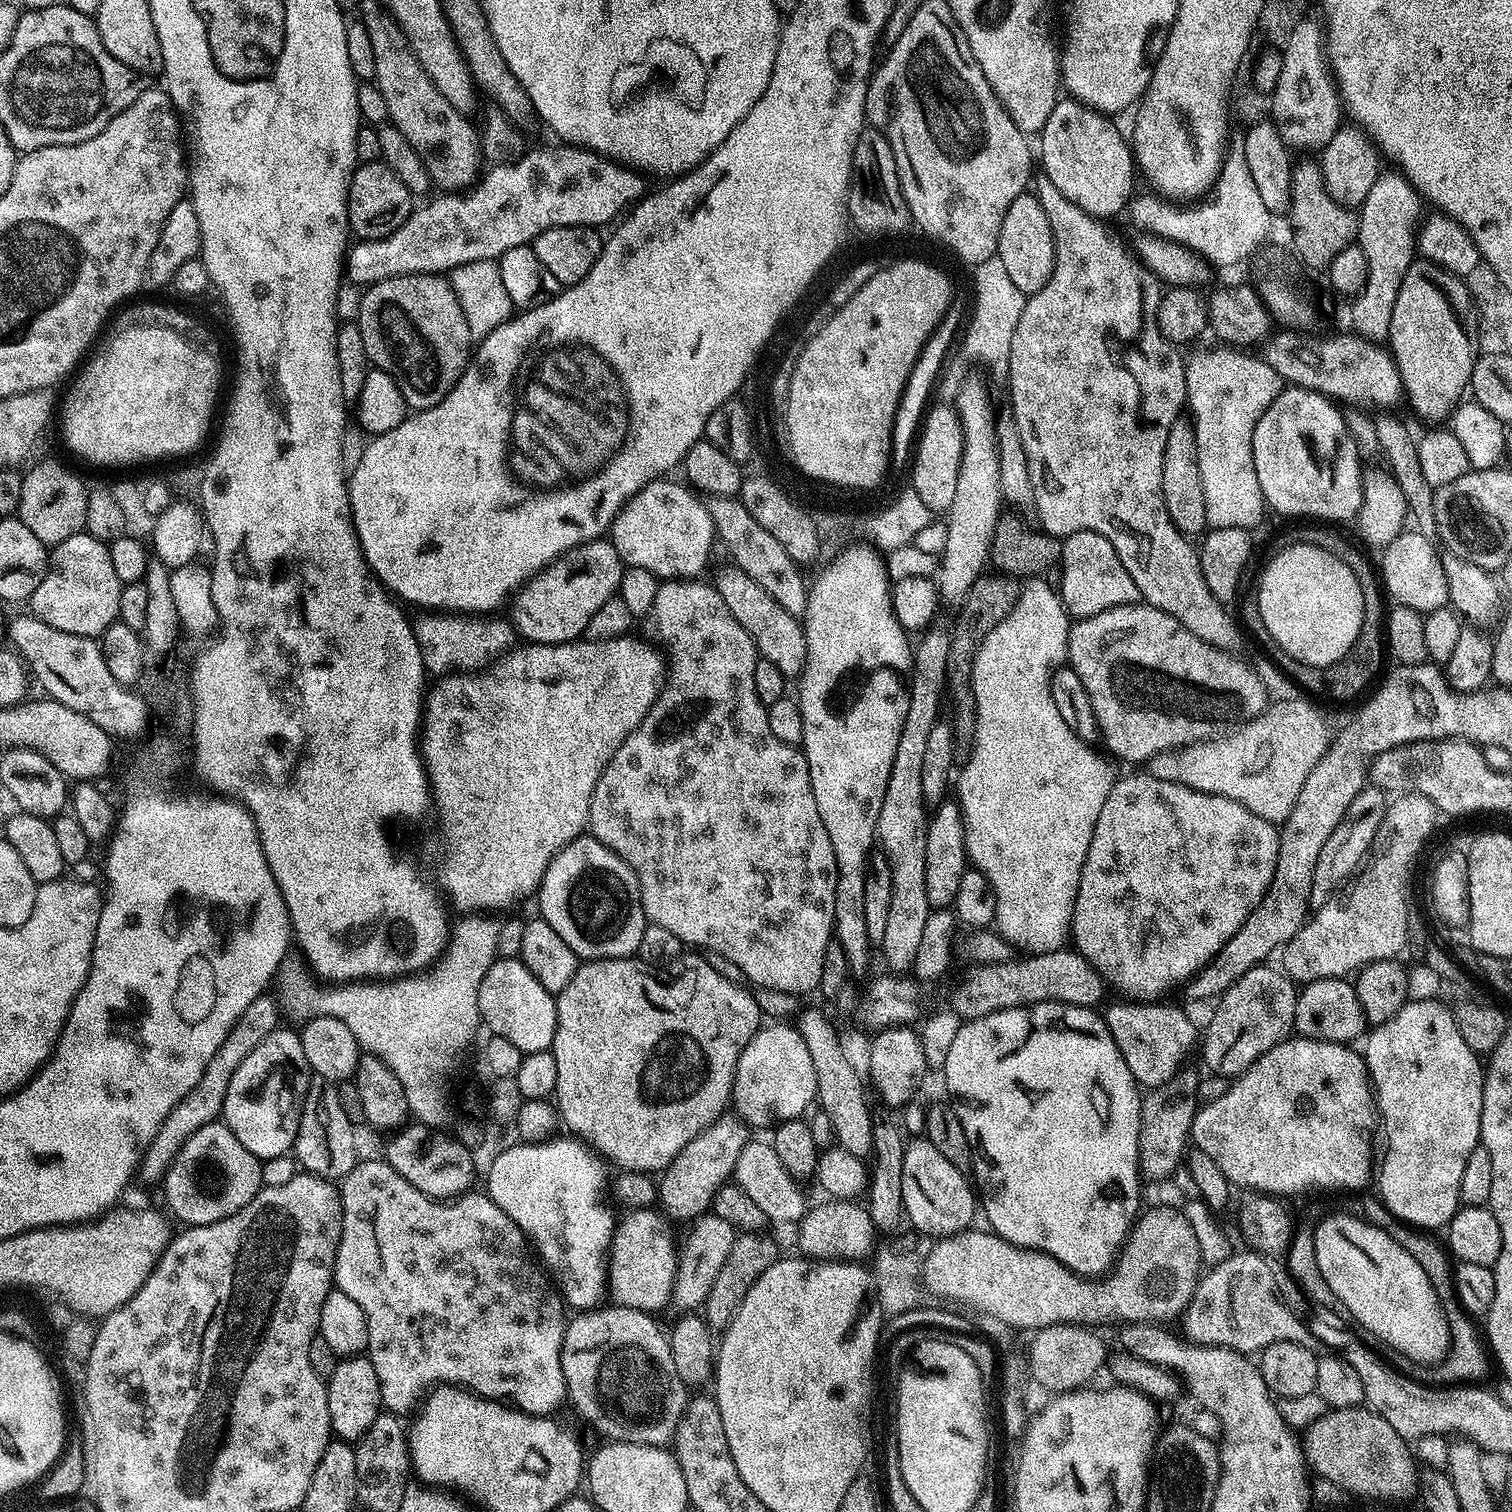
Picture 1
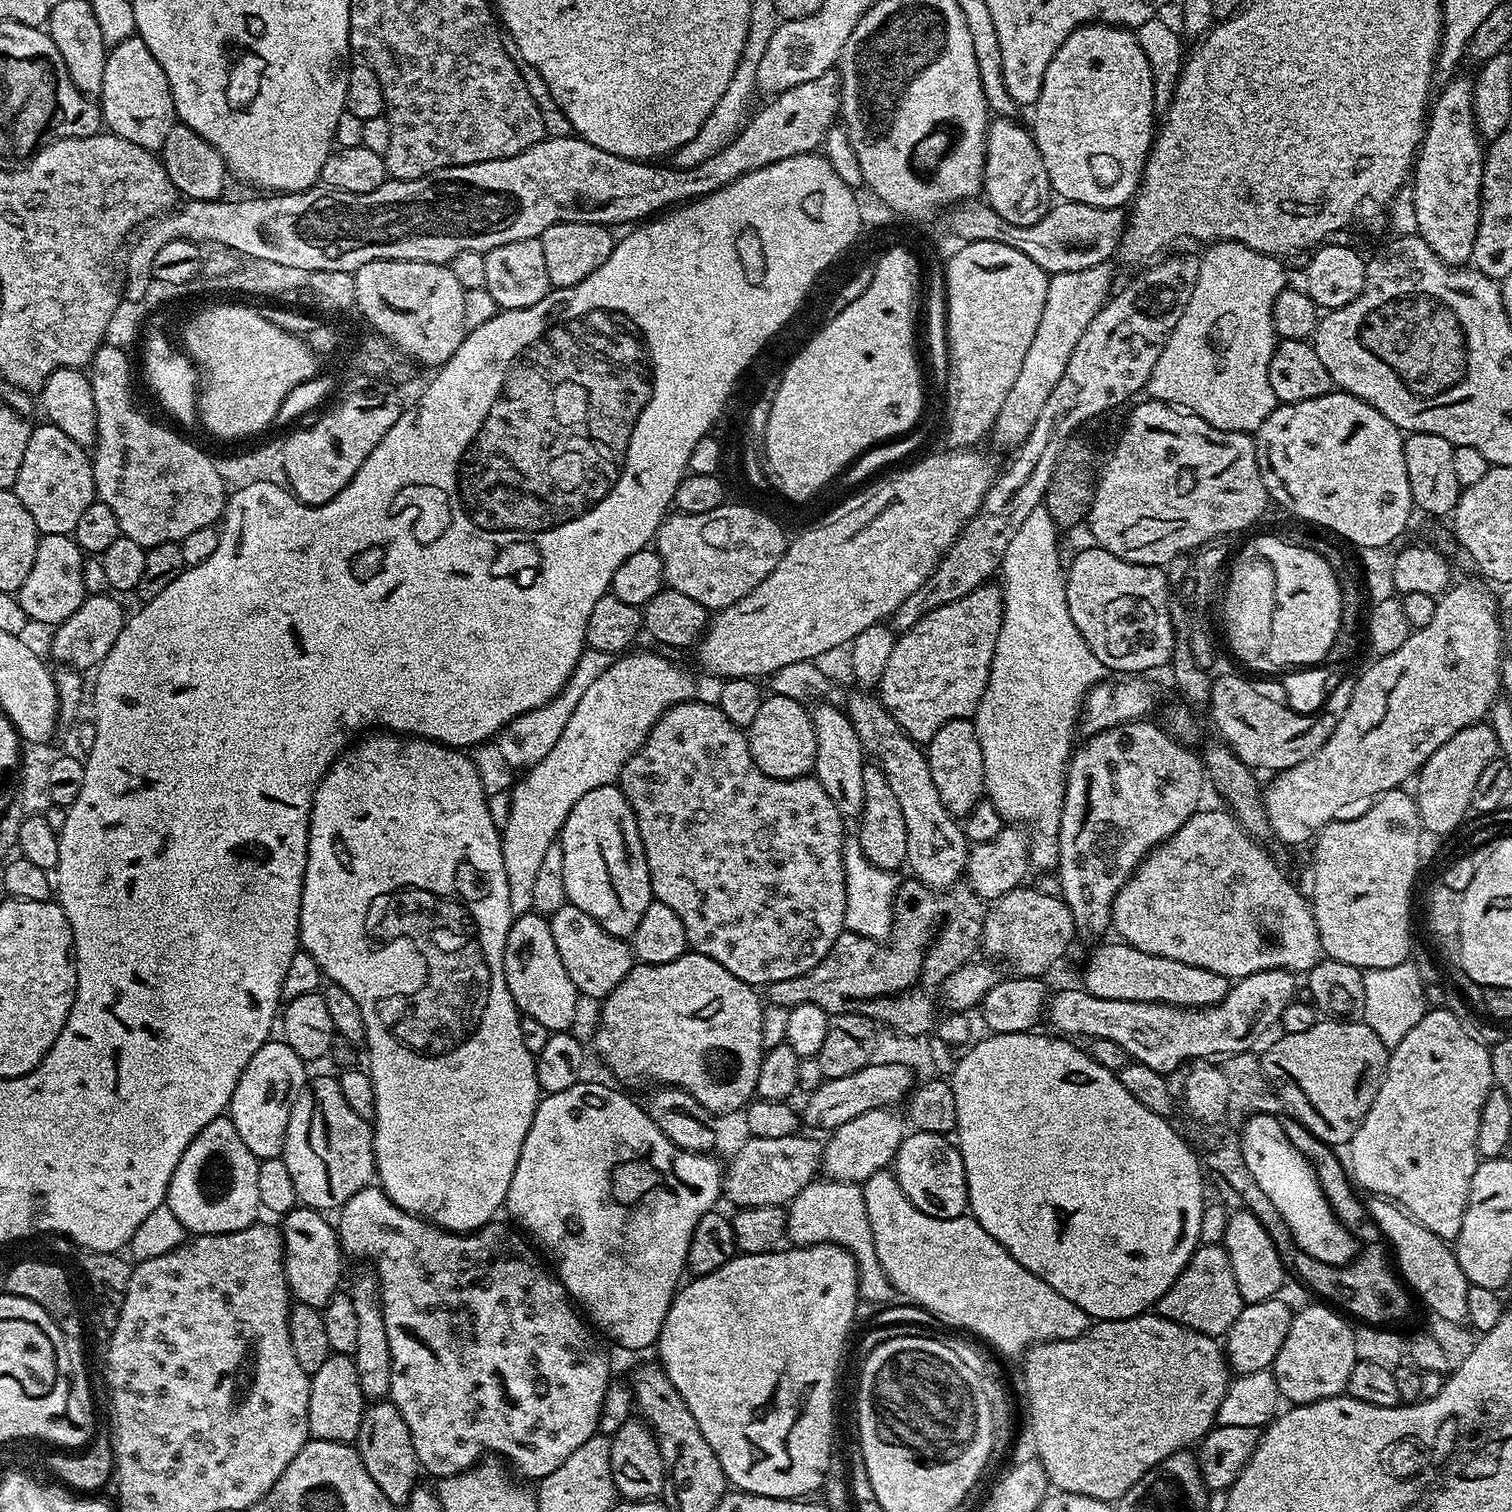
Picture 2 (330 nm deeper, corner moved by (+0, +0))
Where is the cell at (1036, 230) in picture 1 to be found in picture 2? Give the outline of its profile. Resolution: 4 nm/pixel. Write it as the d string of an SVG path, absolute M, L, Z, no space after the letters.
M996 118L988 125L988 141L986 142L986 158L984 159L984 187L982 196L986 203L997 211L1002 218L1012 222L1014 227L1028 226L1038 222L1047 214L1054 204L1054 193L1050 174L1046 174L1046 162L1042 162L1042 154L1036 145L1036 139L1027 127L1019 128L1011 119Z

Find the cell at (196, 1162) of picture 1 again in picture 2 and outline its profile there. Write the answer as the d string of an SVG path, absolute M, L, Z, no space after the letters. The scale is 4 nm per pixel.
M227 1115L214 1118L210 1126L206 1126L186 1146L186 1154L178 1162L174 1170L174 1178L170 1178L166 1206L182 1222L185 1233L197 1236L213 1236L215 1232L237 1232L257 1223L261 1215L260 1199L258 1198L258 1166L260 1161L250 1150L246 1150L246 1142L238 1138L238 1130L234 1130L234 1122Z

